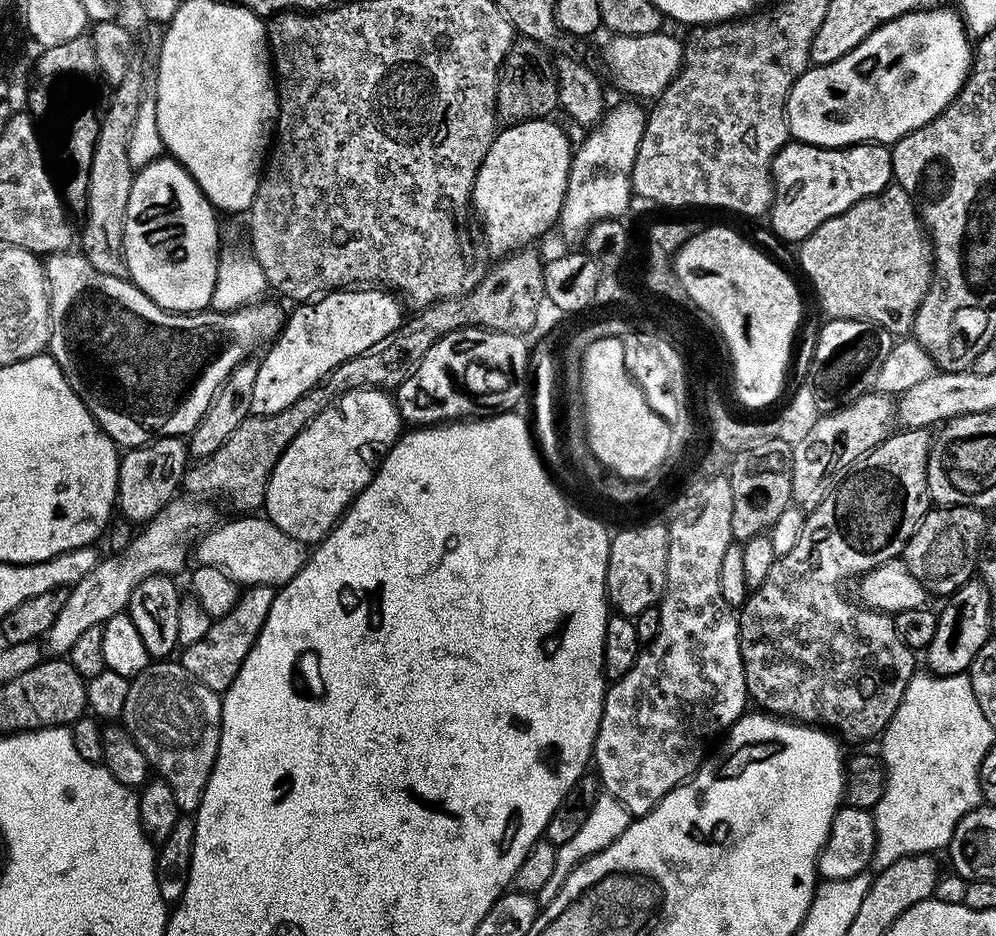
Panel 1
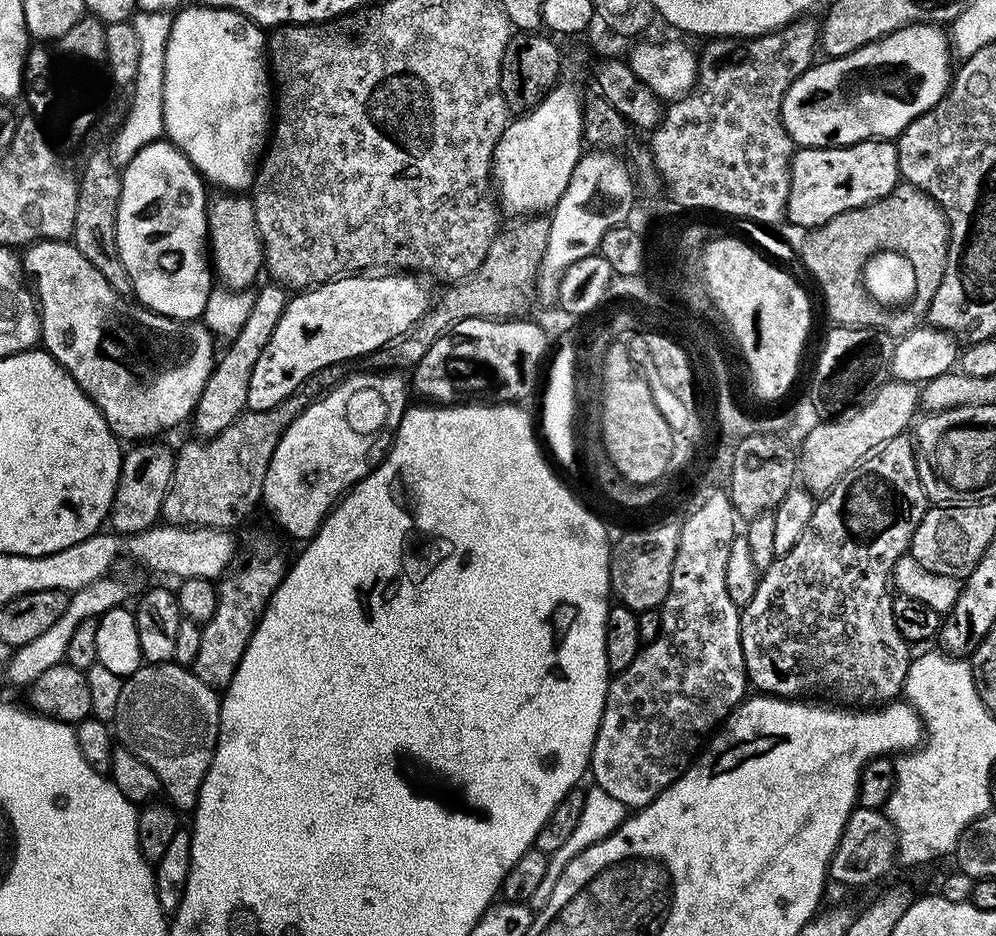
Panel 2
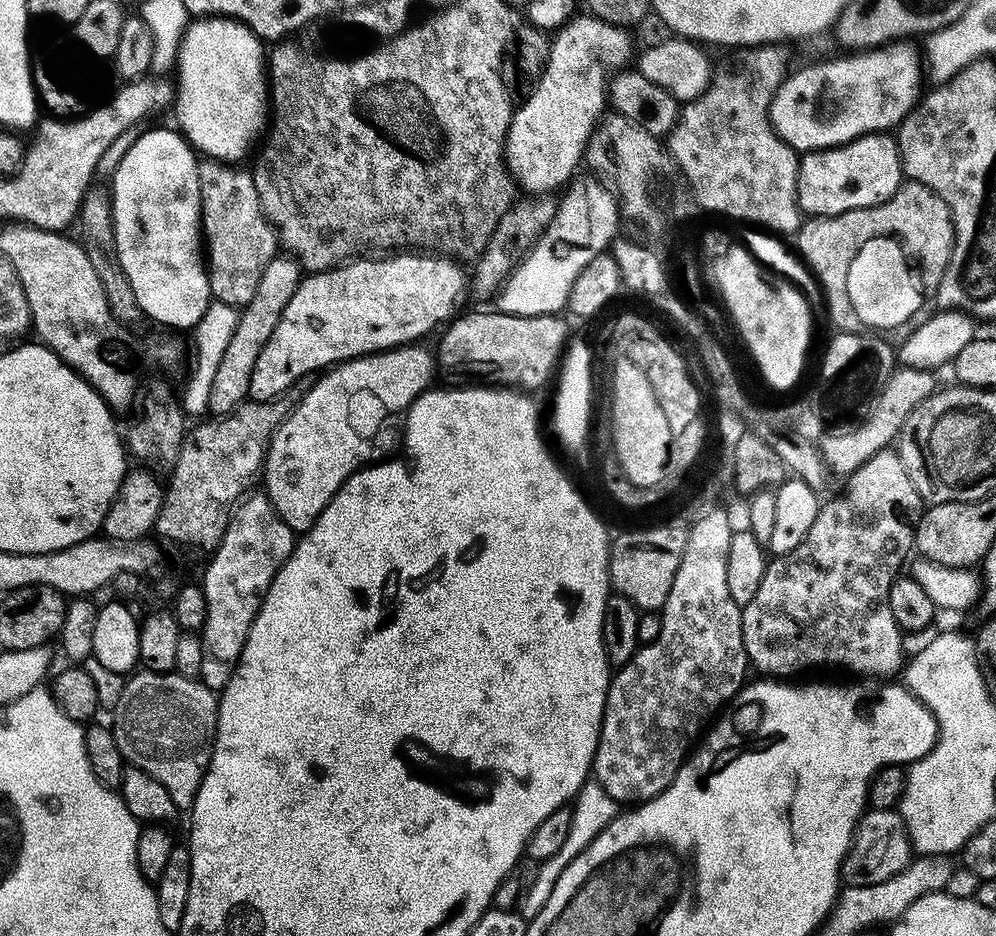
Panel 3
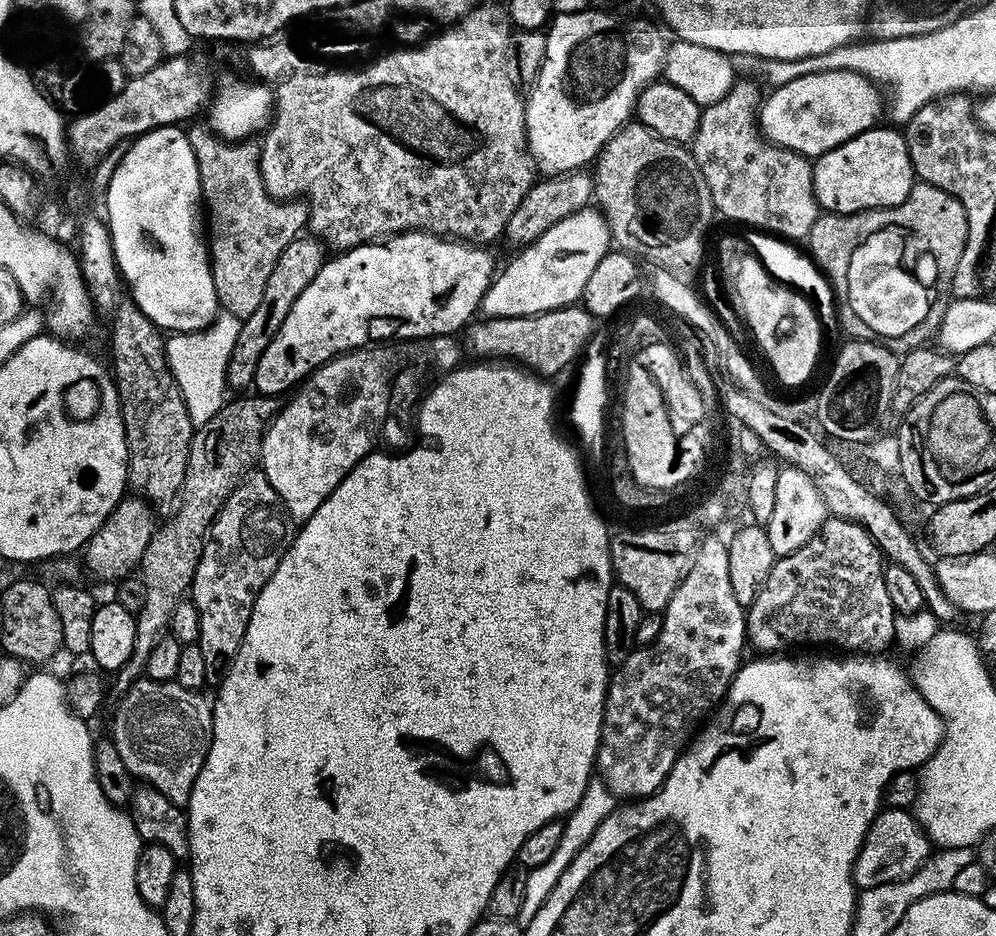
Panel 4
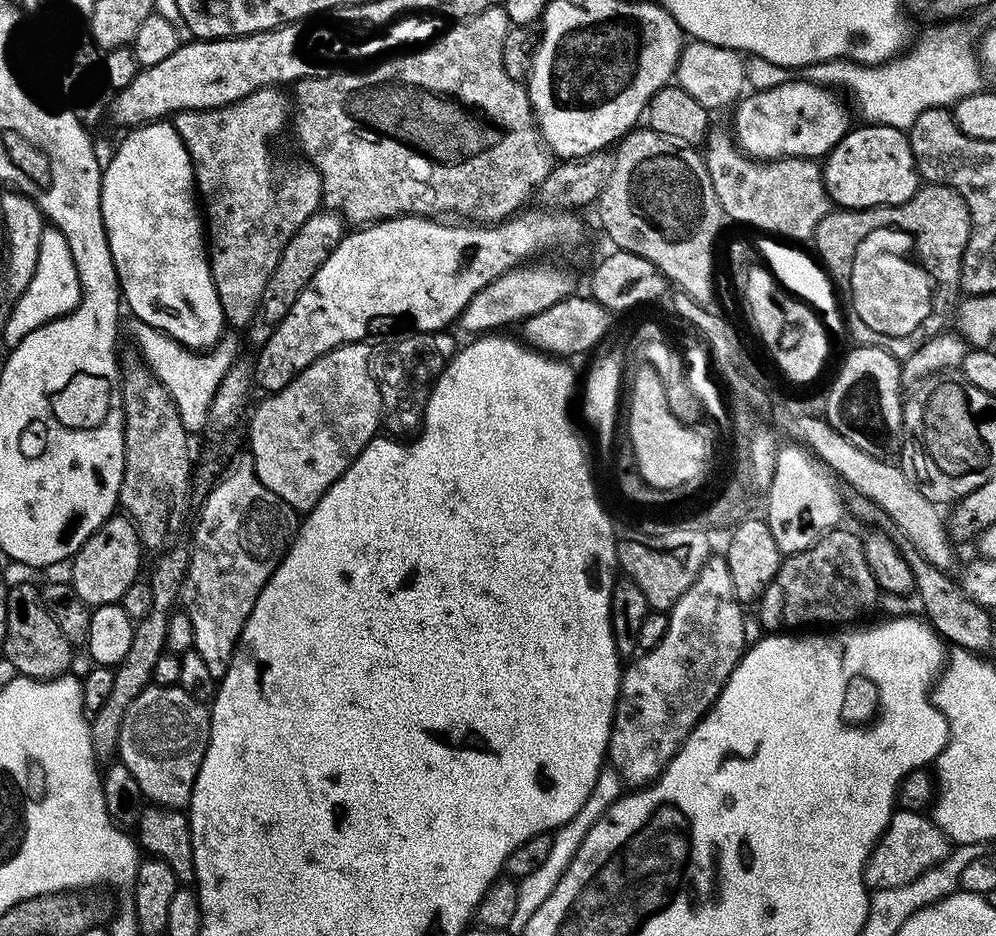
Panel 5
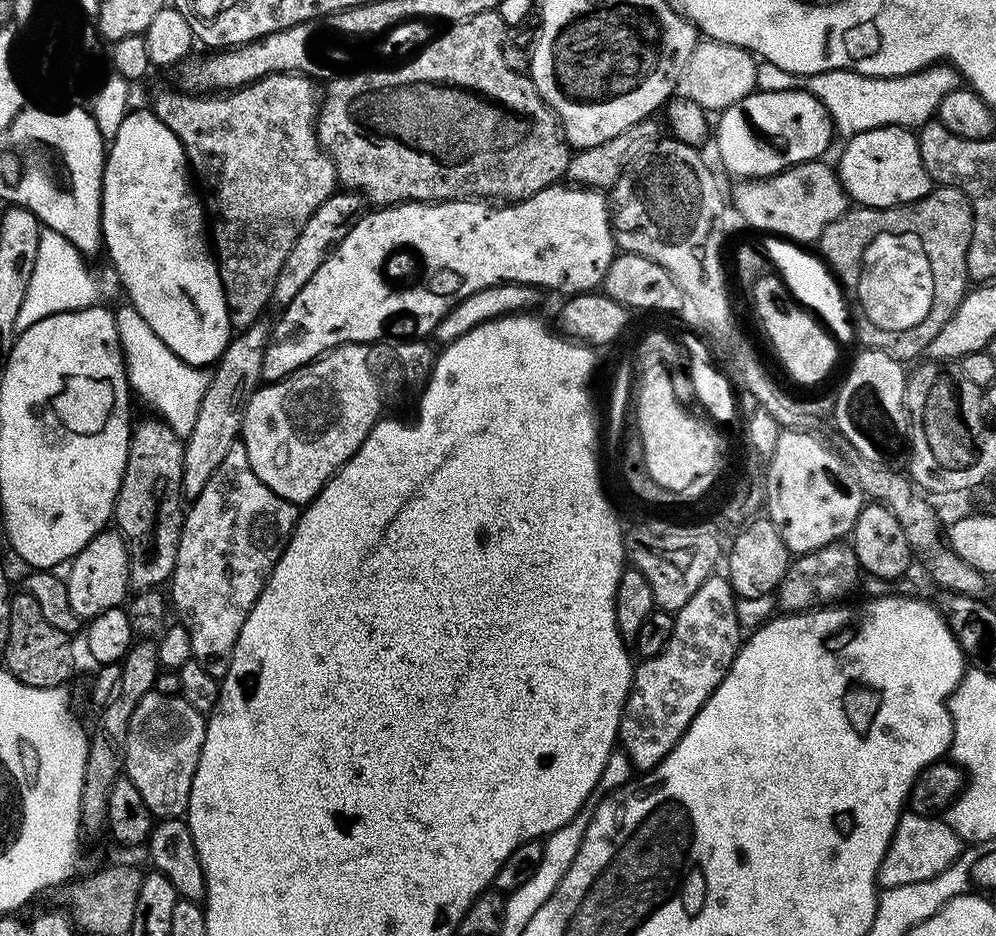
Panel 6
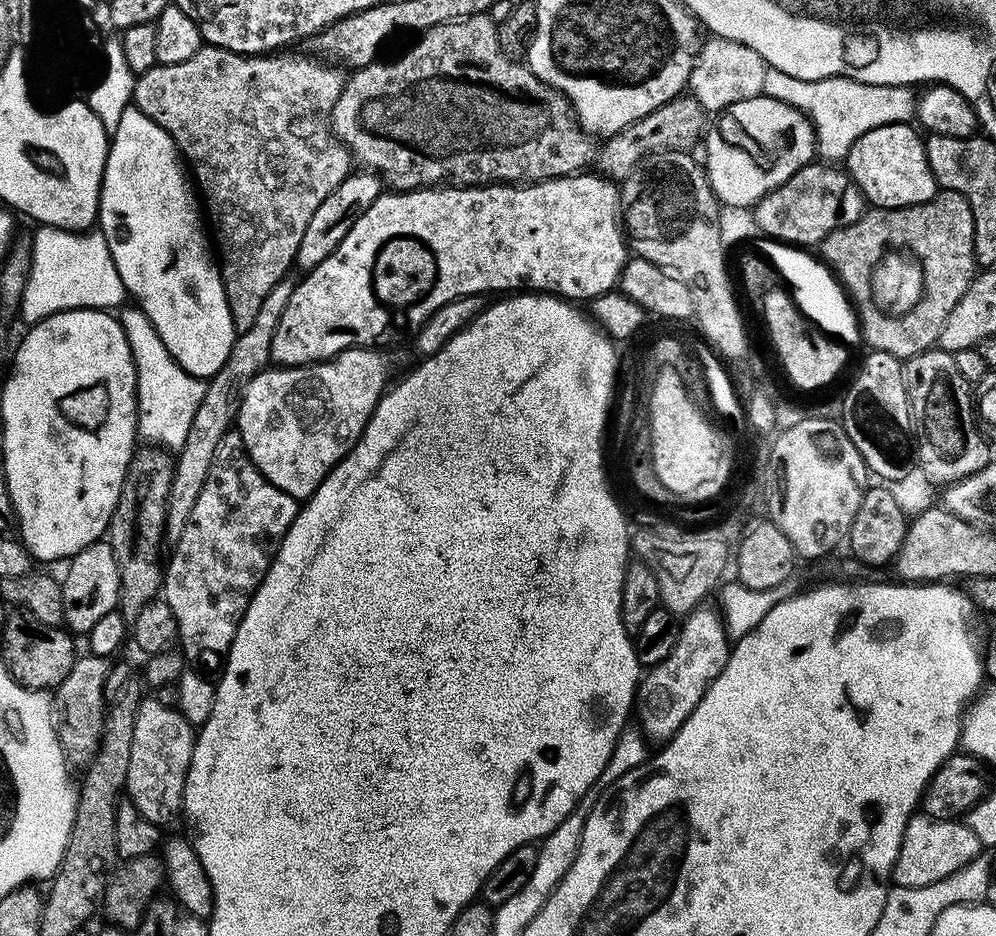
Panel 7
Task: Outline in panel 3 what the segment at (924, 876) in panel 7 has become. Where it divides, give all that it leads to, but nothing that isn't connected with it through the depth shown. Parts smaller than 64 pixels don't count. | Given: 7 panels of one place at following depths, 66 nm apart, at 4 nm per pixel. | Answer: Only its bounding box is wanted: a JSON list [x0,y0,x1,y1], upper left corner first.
[840,808,913,886]

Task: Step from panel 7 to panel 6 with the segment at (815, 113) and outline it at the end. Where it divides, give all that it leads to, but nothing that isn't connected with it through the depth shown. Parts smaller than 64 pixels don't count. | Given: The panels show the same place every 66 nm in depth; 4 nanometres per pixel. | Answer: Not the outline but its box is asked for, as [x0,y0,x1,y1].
[756,62,958,138]

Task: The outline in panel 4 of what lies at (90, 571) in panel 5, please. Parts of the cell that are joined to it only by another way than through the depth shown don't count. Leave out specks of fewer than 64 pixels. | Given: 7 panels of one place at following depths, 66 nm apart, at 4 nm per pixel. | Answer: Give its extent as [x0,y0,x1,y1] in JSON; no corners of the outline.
[83,495,158,582]

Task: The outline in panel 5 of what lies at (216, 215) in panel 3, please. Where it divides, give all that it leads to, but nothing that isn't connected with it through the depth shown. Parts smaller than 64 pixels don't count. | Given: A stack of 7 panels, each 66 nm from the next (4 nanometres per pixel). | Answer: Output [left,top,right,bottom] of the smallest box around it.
[171,87,324,330]

